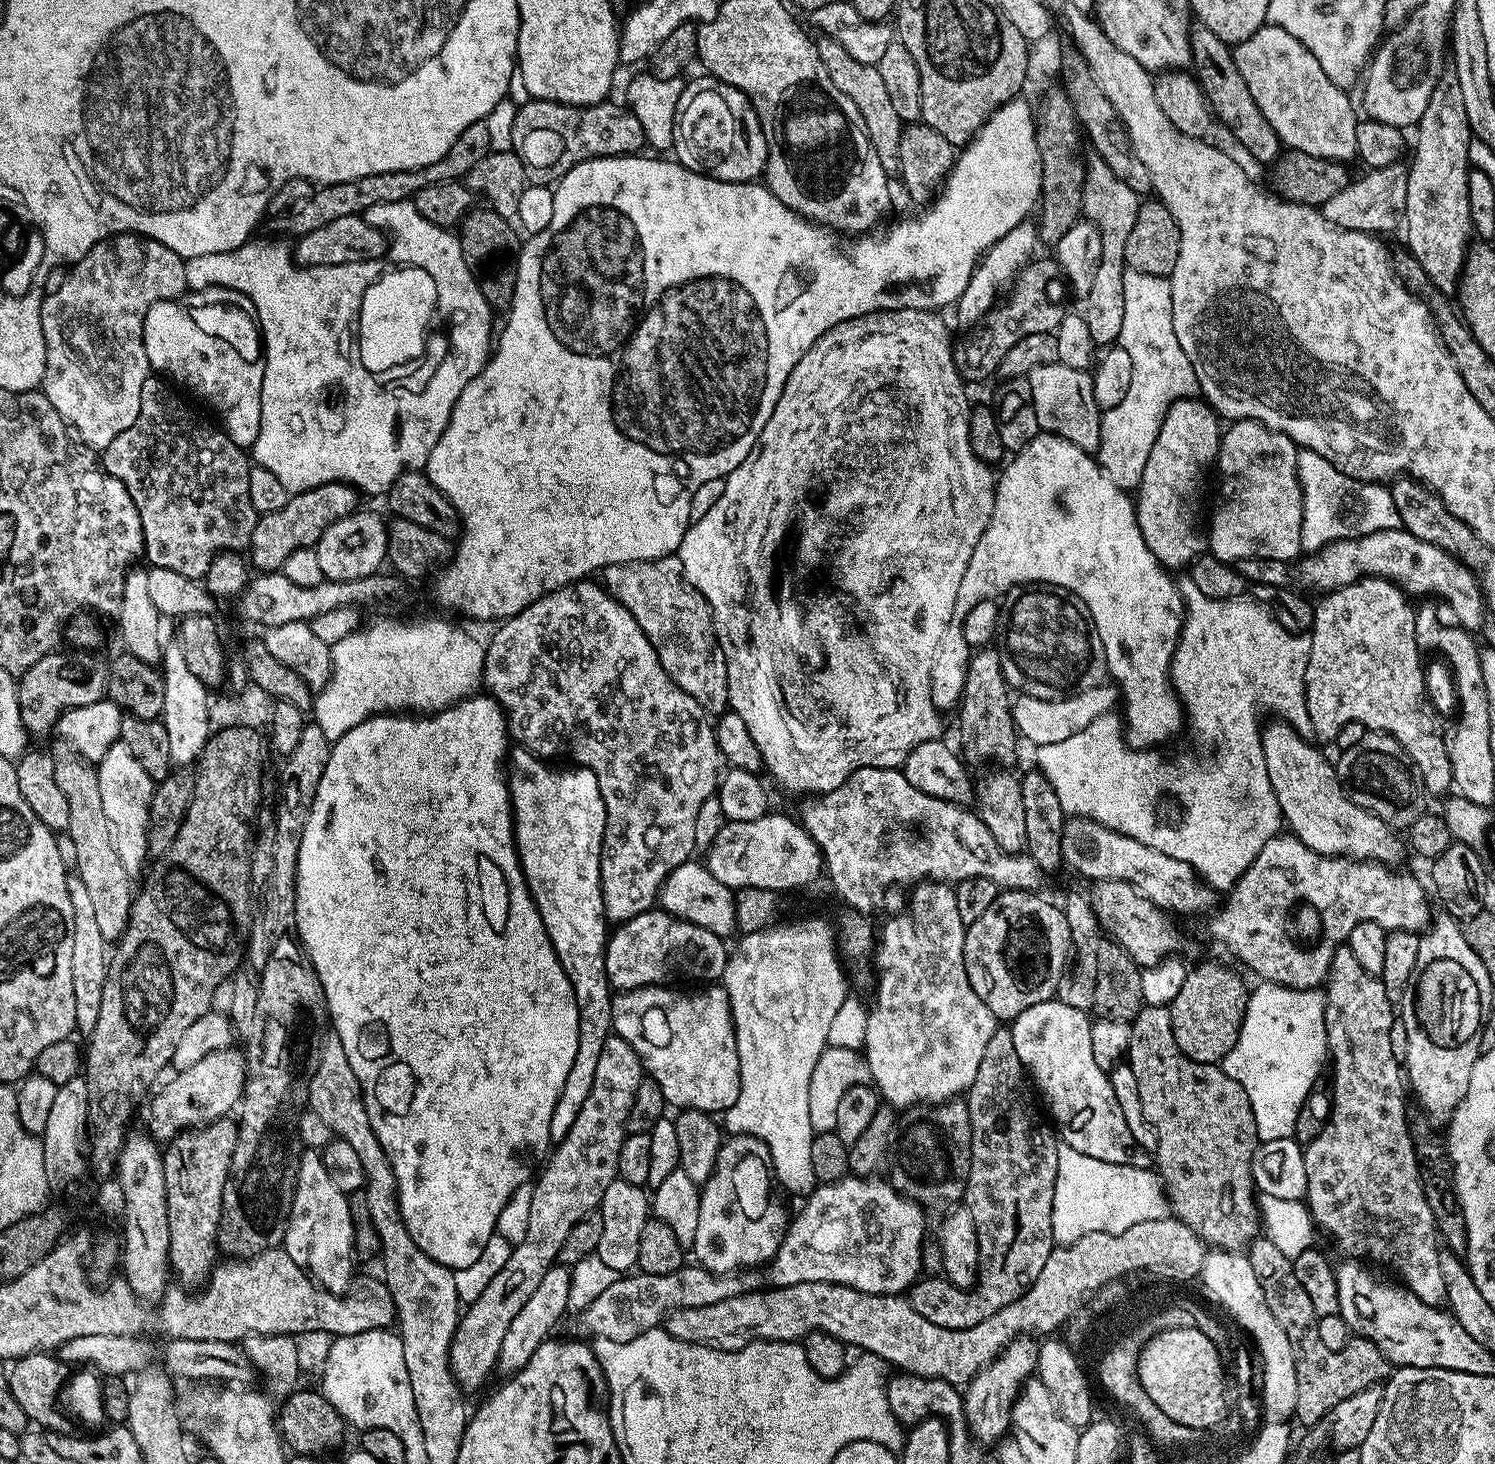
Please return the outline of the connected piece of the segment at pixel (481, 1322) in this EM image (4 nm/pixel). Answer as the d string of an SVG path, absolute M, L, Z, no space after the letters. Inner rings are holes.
M615 1034L608 1036L606 1046L602 1046L602 1054L598 1057L590 1094L586 1094L586 1102L582 1102L582 1110L578 1110L574 1126L570 1126L570 1130L558 1141L555 1145L556 1153L554 1148L535 1177L535 1192L530 1201L530 1222L527 1223L526 1238L513 1247L510 1258L506 1258L506 1266L502 1266L502 1270L494 1274L490 1286L477 1291L476 1301L469 1308L467 1305L466 1311L456 1324L456 1333L450 1342L448 1361L457 1386L465 1393L478 1391L483 1386L484 1379L490 1374L493 1375L496 1360L502 1350L502 1342L506 1339L506 1330L510 1330L510 1322L514 1322L518 1310L526 1306L530 1294L538 1290L546 1270L550 1270L557 1263L557 1256L562 1244L569 1237L570 1230L574 1229L579 1220L599 1209L602 1194L606 1194L606 1186L610 1186L610 1182L618 1179L618 1154L622 1150L622 1142L626 1135L630 1106L634 1106L634 1094L638 1094L638 1086L645 1076L644 1065L640 1063L638 1054L630 1046L630 1042Z

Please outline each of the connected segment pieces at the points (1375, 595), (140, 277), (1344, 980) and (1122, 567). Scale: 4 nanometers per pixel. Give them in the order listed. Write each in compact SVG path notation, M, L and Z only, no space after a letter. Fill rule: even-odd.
M1363 576L1353 584L1327 593L1321 600L1324 601L1315 605L1310 658L1304 675L1311 735L1316 735L1315 739L1320 742L1335 740L1336 732L1342 730L1346 722L1362 722L1365 729L1393 736L1416 763L1425 793L1429 797L1443 797L1453 787L1452 763L1448 757L1446 732L1440 729L1436 708L1424 693L1424 664L1420 661L1422 653L1414 634L1416 608L1413 601L1397 584L1380 576Z
M125 234L123 236L109 236L107 240L98 242L87 252L81 260L67 269L62 286L54 294L44 296L40 301L40 321L42 322L42 338L46 342L46 370L44 371L44 383L42 391L46 398L58 410L58 414L74 429L75 435L83 440L89 448L103 450L122 434L122 430L130 430L138 418L138 410L142 406L142 382L150 378L148 359L146 358L146 346L144 345L144 319L159 300L174 300L185 295L188 283L186 282L186 261L183 256L174 254L162 242L150 240L146 236Z
M1347 946L1337 948L1330 962L1324 1001L1330 1072L1332 1068L1332 1113L1322 1134L1303 1145L1308 1211L1312 1213L1317 1229L1324 1231L1325 1228L1332 1235L1333 1242L1344 1251L1345 1257L1381 1264L1397 1272L1404 1287L1418 1294L1422 1302L1443 1305L1448 1295L1440 1265L1442 1244L1438 1239L1434 1214L1430 1214L1430 1206L1422 1190L1414 1142L1408 1133L1409 1105L1404 1104L1406 1080L1402 1075L1402 1064L1390 1050L1393 1001L1386 998L1380 977L1366 974Z
M1041 432L1011 459L1003 465L1004 473L999 473L990 522L966 561L959 606L970 609L983 600L996 600L1016 584L1053 584L1070 590L1086 602L1088 616L1102 638L1108 676L1122 697L1122 708L1124 704L1122 720L1129 745L1148 750L1166 743L1186 720L1170 679L1172 655L1184 628L1184 597L1173 573L1150 554L1142 530L1138 530L1133 497L1107 483L1104 469L1089 453L1049 432Z

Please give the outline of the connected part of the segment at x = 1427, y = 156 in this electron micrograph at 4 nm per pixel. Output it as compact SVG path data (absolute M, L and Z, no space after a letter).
M1445 67L1440 75L1415 132L1416 149L1412 152L1412 164L1407 165L1406 210L1402 221L1404 236L1408 239L1406 248L1418 266L1426 270L1429 285L1437 293L1455 293L1474 236L1468 201L1468 151L1474 137L1470 118L1466 118L1462 86L1458 86L1452 67Z

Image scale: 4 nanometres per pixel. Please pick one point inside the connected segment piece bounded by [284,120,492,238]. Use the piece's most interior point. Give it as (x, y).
(331, 201)

